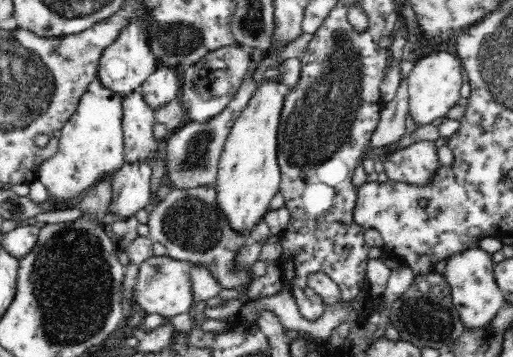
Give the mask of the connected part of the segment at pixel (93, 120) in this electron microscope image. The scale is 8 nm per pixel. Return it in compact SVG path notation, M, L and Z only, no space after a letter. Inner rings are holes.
M96 79L82 94L76 113L59 131L59 150L39 168L38 179L57 205L68 205L84 197L88 188L110 178L124 166L122 95L104 87Z

